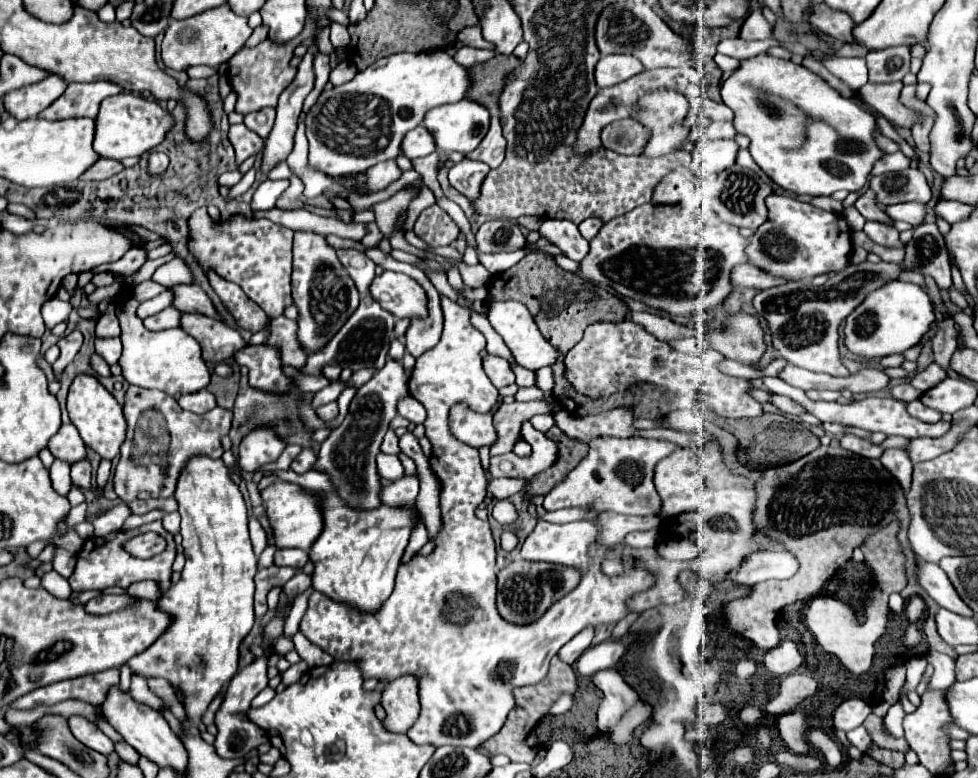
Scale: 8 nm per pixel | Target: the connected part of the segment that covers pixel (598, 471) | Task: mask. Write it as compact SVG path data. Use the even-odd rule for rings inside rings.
M592 438L588 456L566 476L564 482L554 486L544 498L546 510L560 510L572 506L594 506L596 510L612 510L632 516L658 516L662 500L654 488L654 466L672 454L678 446L666 440L646 438Z

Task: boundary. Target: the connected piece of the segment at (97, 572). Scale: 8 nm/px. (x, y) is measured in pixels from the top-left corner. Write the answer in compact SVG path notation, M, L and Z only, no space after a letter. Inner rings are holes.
M156 520L156 522L150 522L146 526L140 526L136 530L128 530L128 532L112 532L108 536L102 536L102 538L88 538L82 546L82 550L78 552L78 564L76 564L76 570L72 574L72 578L68 580L72 590L104 590L108 586L120 586L120 588L128 588L130 584L134 582L140 582L140 580L156 580L160 590L166 592L168 586L170 586L170 578L172 578L172 562L176 558L176 544L172 540L172 534L166 532L162 528L162 522ZM144 532L158 532L160 536L164 536L168 540L166 544L166 550L152 556L152 558L136 558L132 554L128 554L124 548L118 548L118 546L124 546L124 542L128 542L130 538L138 536L138 534L144 534ZM116 546L116 548L114 548ZM122 560L122 562L120 562Z

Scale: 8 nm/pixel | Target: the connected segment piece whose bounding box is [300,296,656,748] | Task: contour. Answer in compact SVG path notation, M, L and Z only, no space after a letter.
M442 296L442 310L444 310L444 332L442 332L442 338L438 342L438 346L434 346L432 350L424 352L420 358L416 358L416 366L412 370L412 376L410 376L410 394L422 402L422 406L426 408L428 412L428 418L424 422L426 426L426 436L430 438L432 442L432 458L430 458L430 466L436 474L436 478L440 480L442 484L442 492L440 492L440 508L442 508L442 520L444 520L444 528L440 530L440 534L434 538L436 542L436 548L428 554L428 556L414 556L408 564L400 564L398 568L398 576L396 576L396 588L392 592L392 596L384 602L384 606L376 612L376 614L364 614L364 612L358 612L354 608L348 608L344 604L338 604L330 598L326 598L324 594L320 592L312 592L310 598L308 598L308 610L300 622L300 632L316 646L320 646L324 652L328 652L332 658L336 660L358 660L360 662L360 668L362 668L362 674L364 678L380 678L382 682L388 682L392 678L398 678L398 676L404 676L404 674L416 674L418 680L420 680L420 704L422 704L422 712L416 720L416 724L410 728L410 740L416 742L416 744L432 744L432 746L444 746L444 744L450 744L450 746L470 746L470 748L478 748L482 742L486 742L490 736L494 736L506 722L506 716L508 712L516 706L514 704L514 688L520 688L520 686L528 686L528 684L536 684L540 682L546 674L548 674L548 664L544 664L546 660L550 660L554 654L558 654L558 650L570 642L582 628L586 626L600 626L600 624L616 624L620 622L624 616L630 614L630 608L628 608L628 600L638 594L638 592L644 592L648 588L652 588L656 584L656 576L652 572L648 572L642 562L638 560L630 560L630 558L624 558L624 572L620 576L606 576L602 570L600 570L600 564L602 560L608 556L610 548L608 546L590 546L590 566L588 566L588 572L584 572L580 584L570 592L566 594L564 598L560 598L556 604L550 606L550 610L546 610L546 614L542 618L538 618L536 622L530 622L530 624L512 624L512 622L506 622L498 610L496 610L496 572L494 572L494 564L496 564L496 548L494 548L494 540L492 540L492 534L490 534L490 526L488 522L482 522L476 518L474 510L478 504L482 504L484 496L486 496L486 476L484 476L484 470L480 466L480 458L478 458L478 450L472 448L472 446L466 446L464 442L458 442L452 432L450 432L450 408L456 406L456 404L466 404L470 410L474 412L488 412L496 402L498 402L498 390L492 386L492 382L488 380L488 376L484 374L484 368L482 368L482 356L480 352L486 348L486 338L482 336L482 332L478 332L472 324L470 324L470 312L462 306L458 306L456 302L448 300L446 296Z

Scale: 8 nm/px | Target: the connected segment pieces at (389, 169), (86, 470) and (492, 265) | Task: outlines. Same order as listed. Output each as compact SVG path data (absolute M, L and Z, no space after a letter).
M386 160L380 162L376 166L372 166L370 170L366 170L368 176L368 192L378 192L382 188L386 188L388 184L392 184L394 180L398 180L402 176L402 170L396 166L394 160Z
M88 460L72 464L72 484L82 490L92 488L92 468Z
M538 238L536 244L528 244L526 248L516 250L516 252L480 254L480 256L478 256L478 262L480 262L490 274L500 274L502 270L508 270L508 268L512 268L514 264L518 264L518 262L524 258L524 254L528 254L528 252L532 252L532 250L536 250L536 248L542 248L542 246L546 246L546 244L550 244L550 242L546 242L546 238Z

